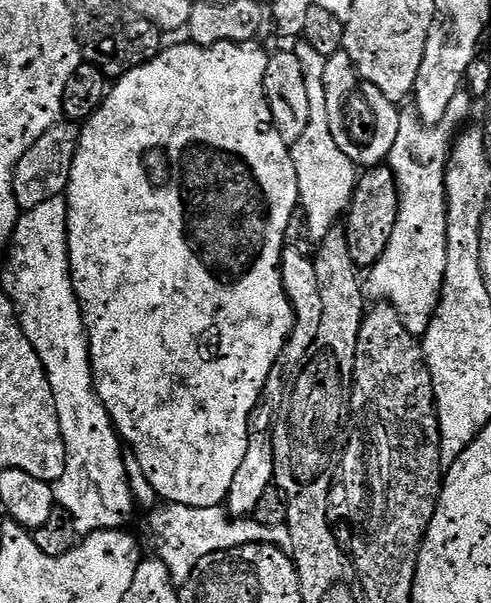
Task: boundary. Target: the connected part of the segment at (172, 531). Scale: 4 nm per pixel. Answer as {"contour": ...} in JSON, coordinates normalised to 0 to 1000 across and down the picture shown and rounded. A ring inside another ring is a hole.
{"contour":[[[334,834],[324,841],[312,842],[303,851],[310,852],[301,857],[301,884],[310,889],[310,910],[318,915],[312,919],[316,919],[330,934],[338,934],[338,940],[350,955],[350,967],[360,973],[373,970],[379,960],[387,960],[395,940],[403,940],[409,927],[430,917],[442,917],[454,910],[475,910],[487,904],[527,904],[532,900],[564,904],[568,910],[580,914],[593,912],[595,909],[595,896],[591,894],[591,881],[587,879],[585,869],[570,867],[570,871],[546,872],[536,871],[530,864],[513,864],[521,861],[507,861],[505,857],[479,859],[448,841],[438,844],[405,844],[403,841]]]}

